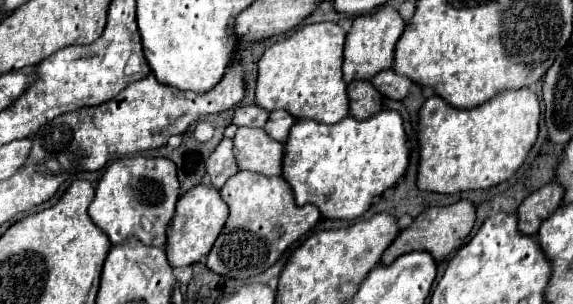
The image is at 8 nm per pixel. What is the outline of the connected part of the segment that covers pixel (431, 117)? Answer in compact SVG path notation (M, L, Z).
M528 87L500 93L474 109L454 109L444 99L430 97L418 113L418 189L450 195L510 179L536 143L538 121L540 101Z

